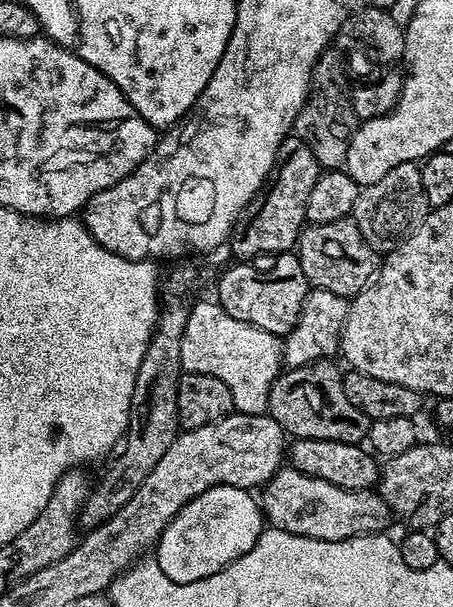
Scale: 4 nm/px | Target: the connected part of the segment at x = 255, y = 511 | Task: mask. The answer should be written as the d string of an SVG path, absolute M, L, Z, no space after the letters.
M214 484L209 490L201 490L196 497L190 498L177 514L173 514L164 527L162 536L154 547L154 561L169 576L207 576L222 572L234 564L243 554L250 552L266 529L266 519L262 506L247 494L240 484Z

